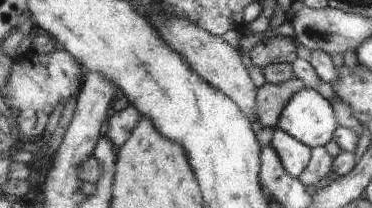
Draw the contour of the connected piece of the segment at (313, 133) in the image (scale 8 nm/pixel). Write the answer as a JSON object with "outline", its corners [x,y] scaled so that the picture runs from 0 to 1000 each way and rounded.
{"outline":[[[825,418],[785,466],[747,611],[841,721],[895,678],[914,615],[890,486],[879,486],[858,438]]]}

